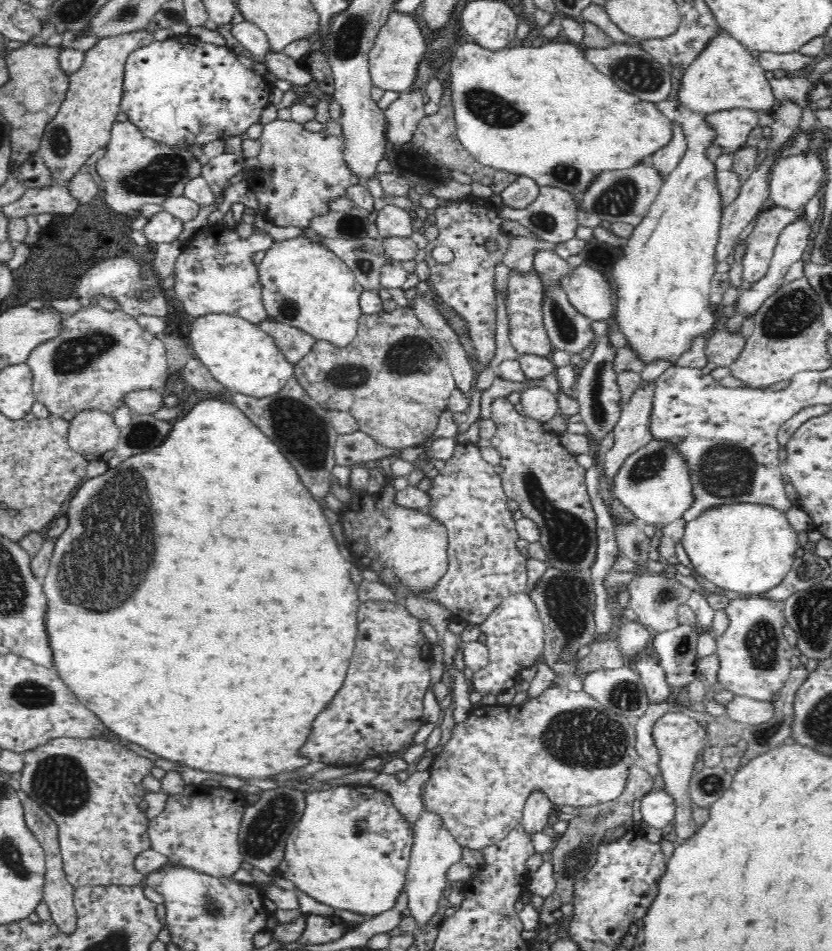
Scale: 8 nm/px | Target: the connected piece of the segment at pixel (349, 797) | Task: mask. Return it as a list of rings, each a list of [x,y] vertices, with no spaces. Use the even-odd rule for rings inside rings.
[[[370,784],[334,785],[330,790],[312,790],[314,792],[306,794],[306,807],[300,820],[294,823],[286,837],[277,874],[292,880],[297,890],[333,908],[360,912],[368,918],[390,910],[404,890],[404,872],[411,844],[410,822],[404,819],[386,792]]]

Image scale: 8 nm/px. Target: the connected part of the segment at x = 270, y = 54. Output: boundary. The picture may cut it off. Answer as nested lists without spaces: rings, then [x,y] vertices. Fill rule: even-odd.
[[[270,49],[263,54],[263,59],[268,64],[268,70],[272,70],[276,78],[287,80],[291,85],[308,86],[310,84],[311,75],[304,63],[294,60],[283,51]]]

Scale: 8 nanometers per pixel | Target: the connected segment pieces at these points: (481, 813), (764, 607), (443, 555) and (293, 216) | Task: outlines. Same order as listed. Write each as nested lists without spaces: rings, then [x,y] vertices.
[[[565,685],[548,688],[538,698],[531,698],[522,706],[500,706],[496,704],[494,706],[482,705],[481,707],[473,707],[468,718],[452,728],[452,734],[444,742],[440,755],[436,754],[434,760],[431,761],[430,778],[422,784],[422,796],[420,796],[424,807],[438,813],[442,817],[444,827],[454,835],[454,838],[456,838],[461,846],[478,852],[480,847],[495,843],[498,839],[501,839],[516,823],[522,823],[523,808],[530,792],[538,792],[538,790],[544,792],[553,803],[555,809],[564,805],[572,807],[604,802],[604,800],[614,798],[622,790],[624,781],[627,779],[625,778],[626,769],[630,765],[640,763],[638,753],[634,748],[634,726],[632,720],[626,719],[626,716],[609,712],[602,705],[598,705],[590,695],[586,695],[584,692],[571,692]]]
[[[733,595],[730,598],[730,604],[724,608],[726,612],[729,624],[728,628],[722,632],[722,636],[715,639],[716,642],[716,657],[718,657],[718,676],[716,676],[716,683],[718,686],[722,686],[723,690],[730,692],[732,695],[746,696],[754,700],[770,701],[776,692],[782,689],[782,686],[787,682],[788,676],[790,676],[791,659],[793,658],[793,649],[790,647],[786,637],[784,637],[783,626],[786,624],[783,613],[781,612],[780,602],[774,600],[766,600],[765,598],[759,598],[757,595]]]
[[[391,481],[382,490],[370,493],[367,489],[351,490],[348,504],[339,512],[343,535],[354,561],[378,574],[381,582],[412,589],[419,595],[436,586],[447,563],[446,531],[425,514],[400,508],[391,498],[396,492]]]
[[[277,117],[263,126],[259,141],[258,166],[251,172],[248,184],[258,198],[260,215],[274,226],[308,229],[312,216],[330,212],[325,200],[344,196],[344,188],[359,184],[345,167],[340,136],[326,128],[312,132],[293,120]]]

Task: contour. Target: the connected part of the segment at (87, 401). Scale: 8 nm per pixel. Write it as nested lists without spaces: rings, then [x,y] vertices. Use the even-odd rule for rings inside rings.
[[[95,302],[82,305],[72,316],[62,315],[57,333],[34,345],[25,363],[31,372],[35,398],[46,405],[50,413],[60,415],[68,421],[80,409],[99,408],[112,414],[118,406],[125,406],[121,398],[134,388],[153,389],[162,393],[170,378],[164,343],[142,328],[134,316],[121,310],[109,312]]]

